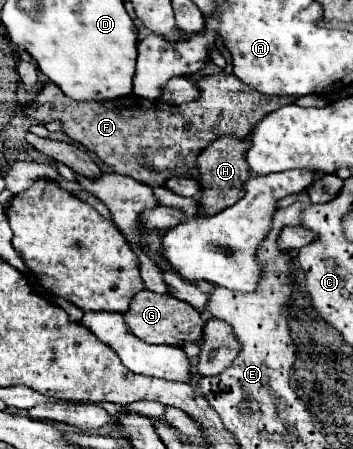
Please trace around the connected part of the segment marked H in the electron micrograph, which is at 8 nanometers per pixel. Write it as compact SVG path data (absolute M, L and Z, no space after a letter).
M221 136L217 138L213 144L209 144L199 160L197 160L197 168L199 168L199 182L203 186L201 190L201 216L211 216L215 212L221 212L229 206L233 206L239 198L243 198L243 184L247 182L247 178L251 176L251 168L245 160L245 154L249 150L249 140L239 140L235 136Z

